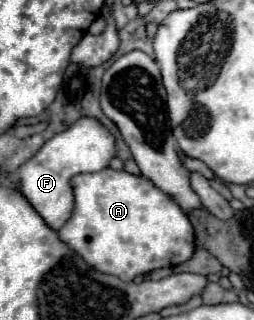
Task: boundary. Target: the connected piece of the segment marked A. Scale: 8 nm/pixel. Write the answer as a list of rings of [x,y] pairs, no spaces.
[[[105,167],[99,173],[75,175],[71,179],[71,187],[75,195],[75,205],[69,221],[59,229],[59,239],[77,255],[81,255],[85,263],[95,271],[121,277],[125,283],[129,283],[137,275],[145,275],[161,267],[173,267],[193,257],[195,231],[191,221],[181,211],[181,207],[173,199],[169,199],[169,195],[165,195],[145,177]]]

